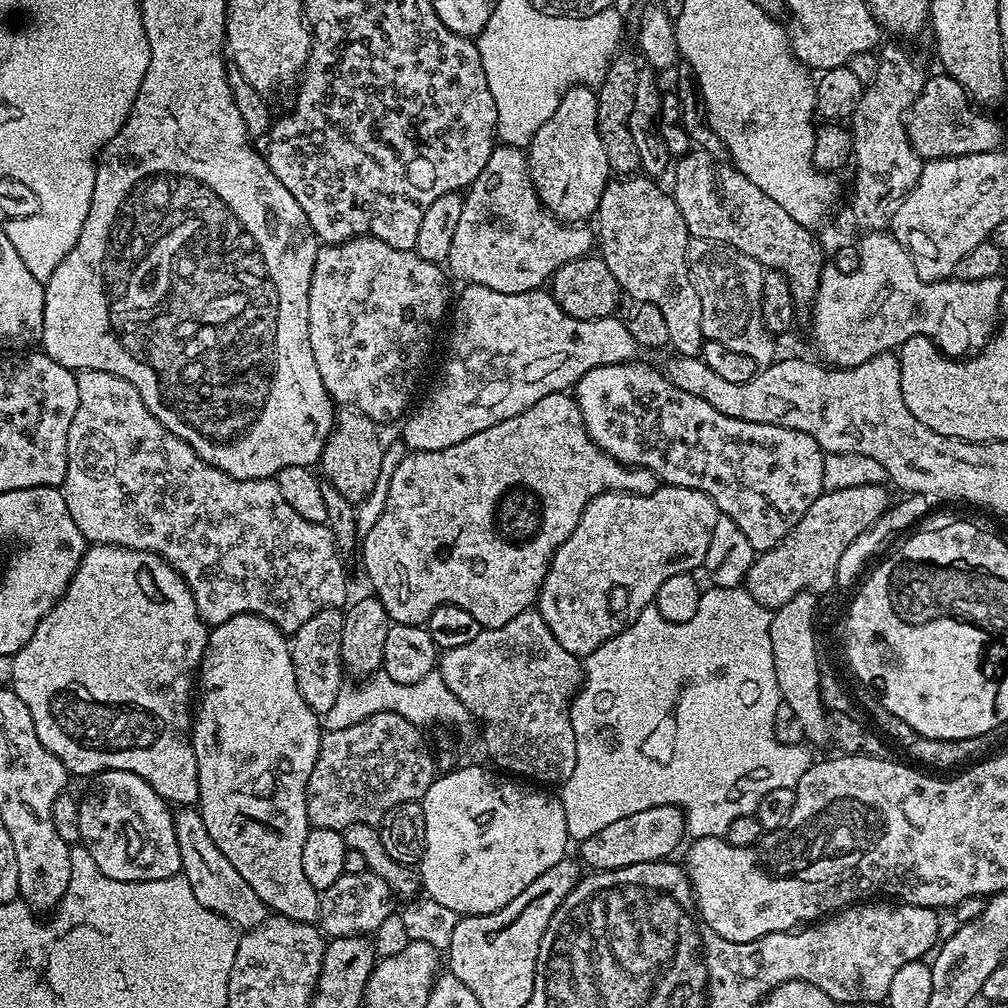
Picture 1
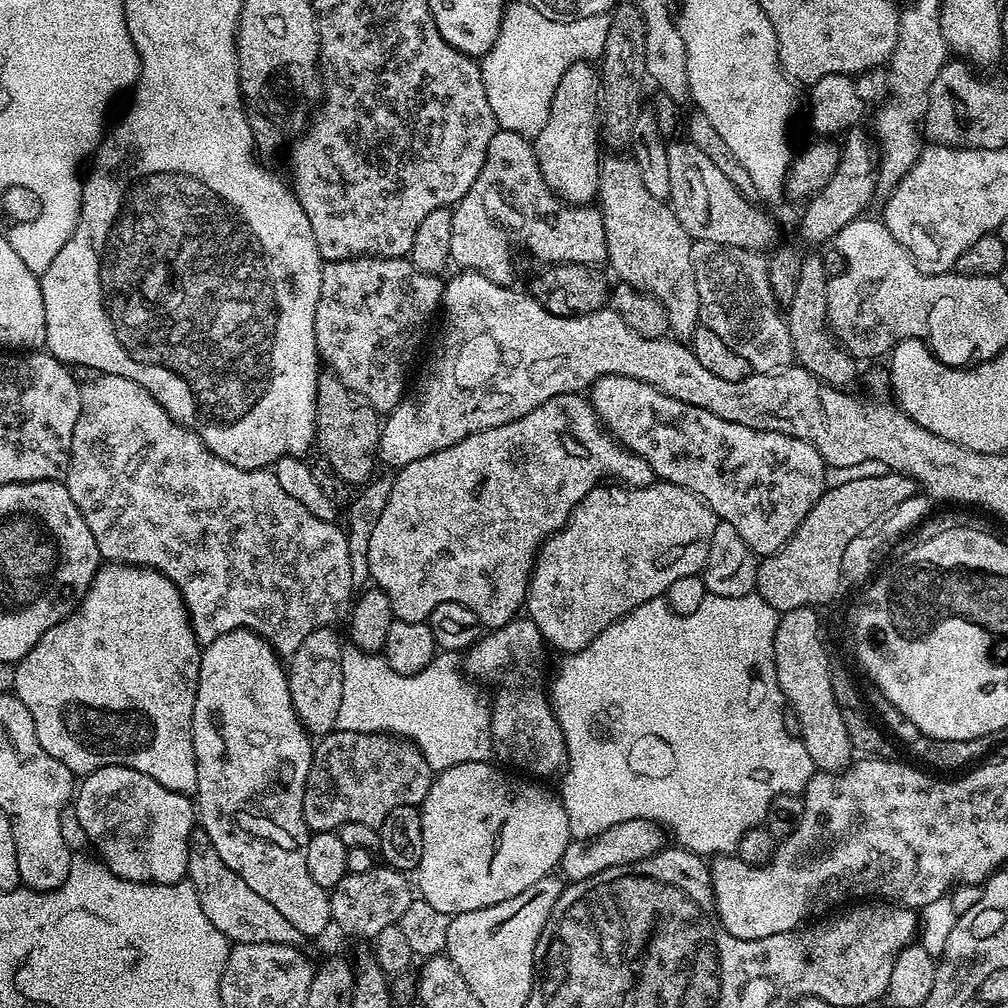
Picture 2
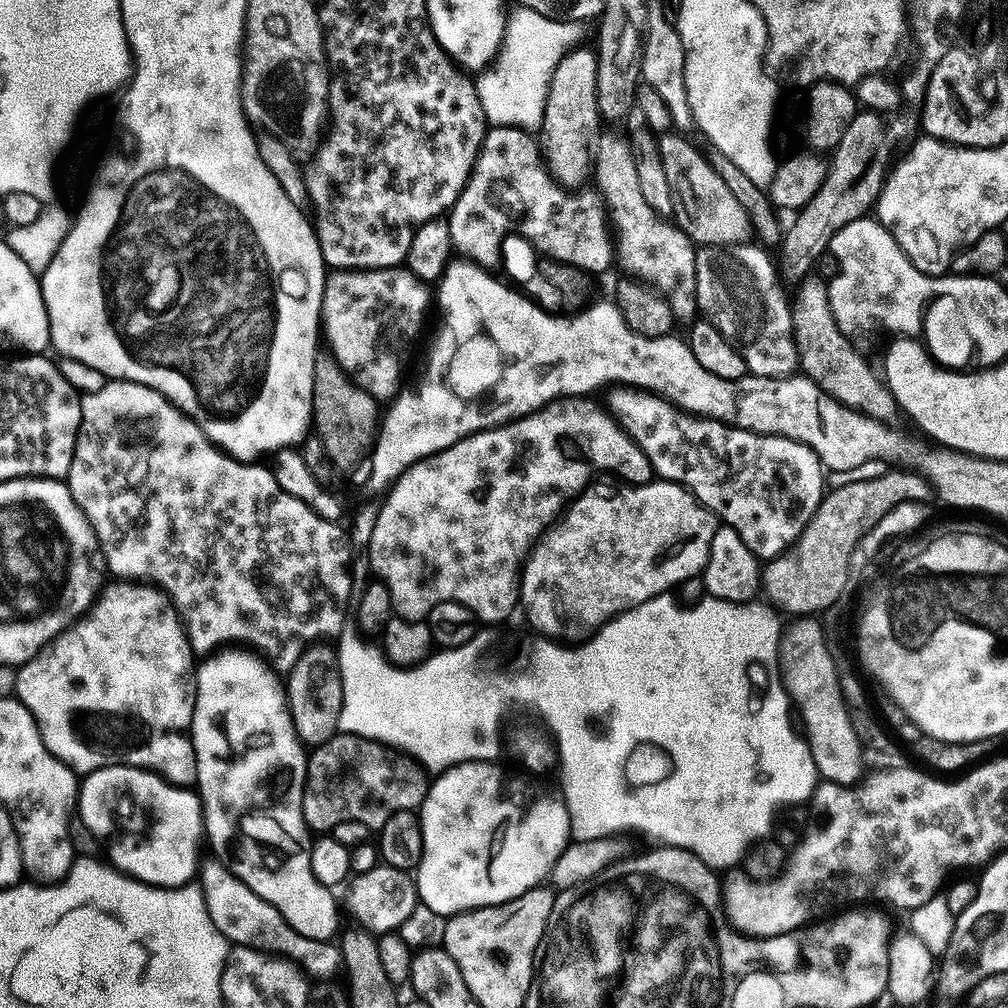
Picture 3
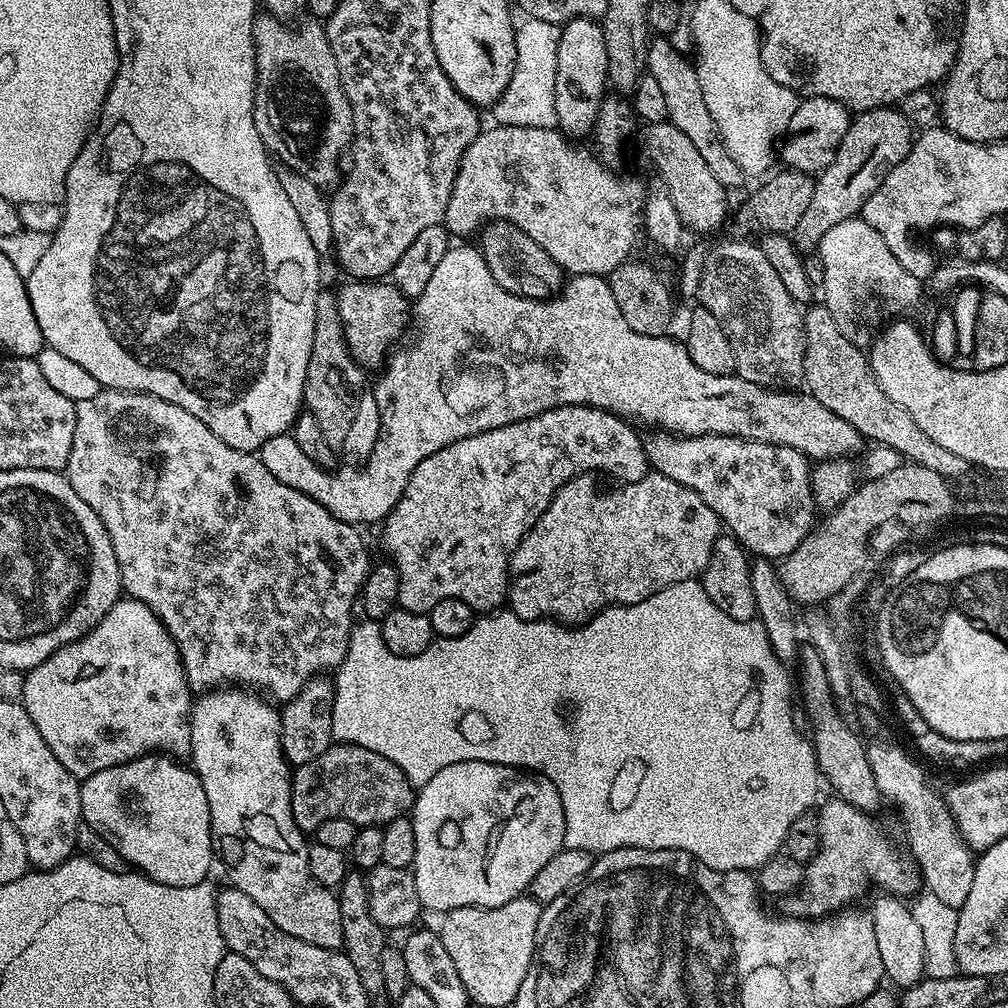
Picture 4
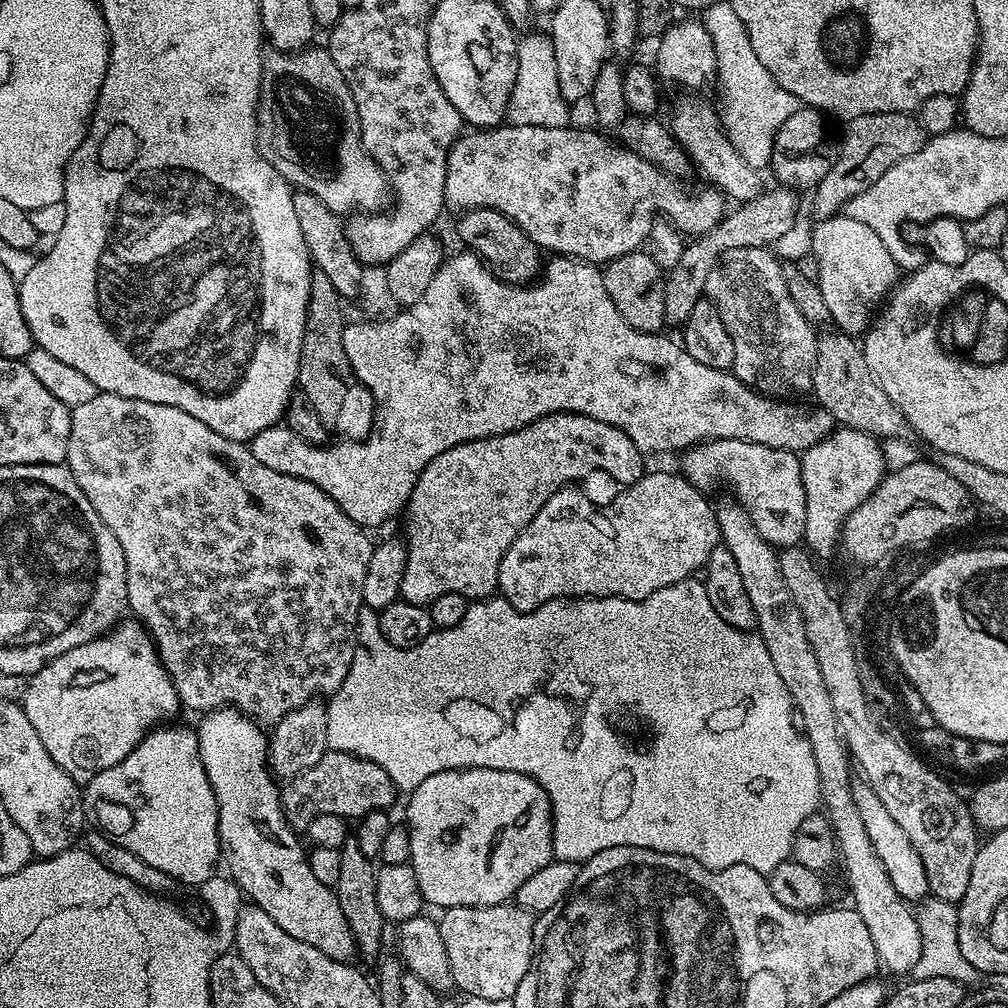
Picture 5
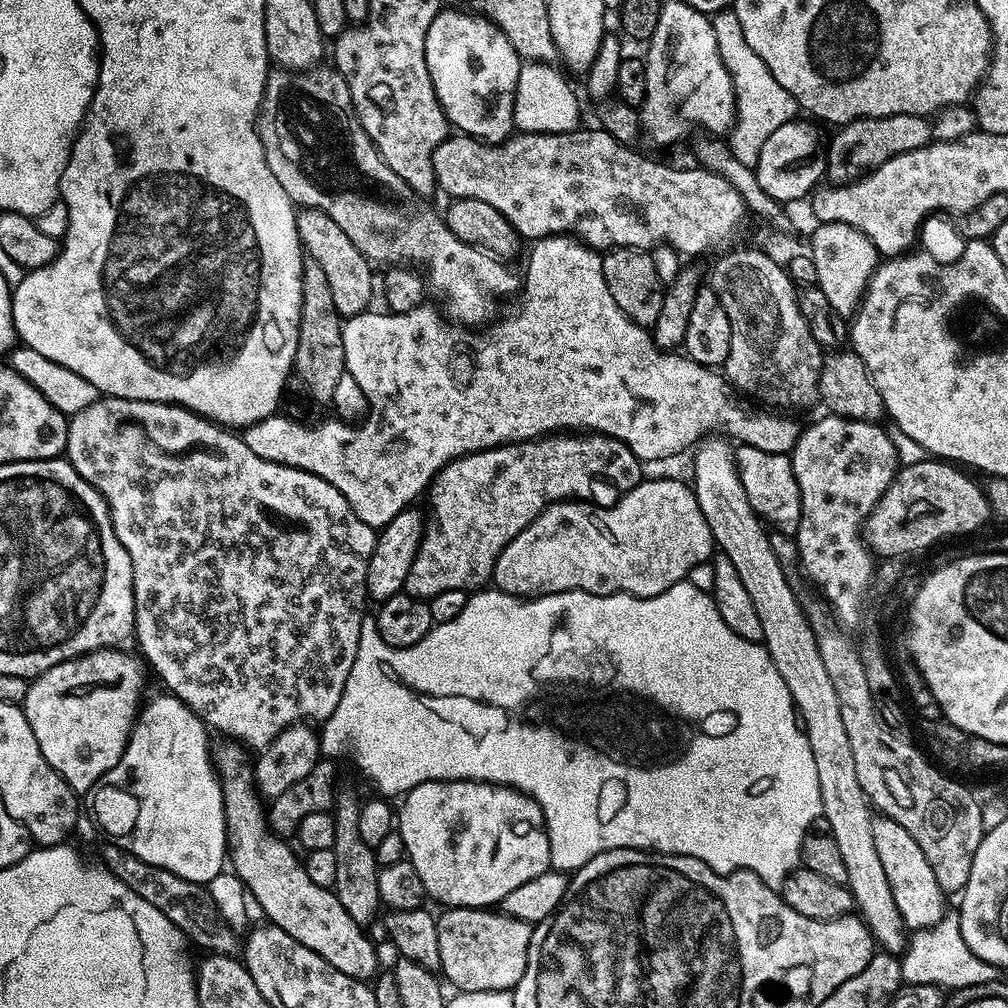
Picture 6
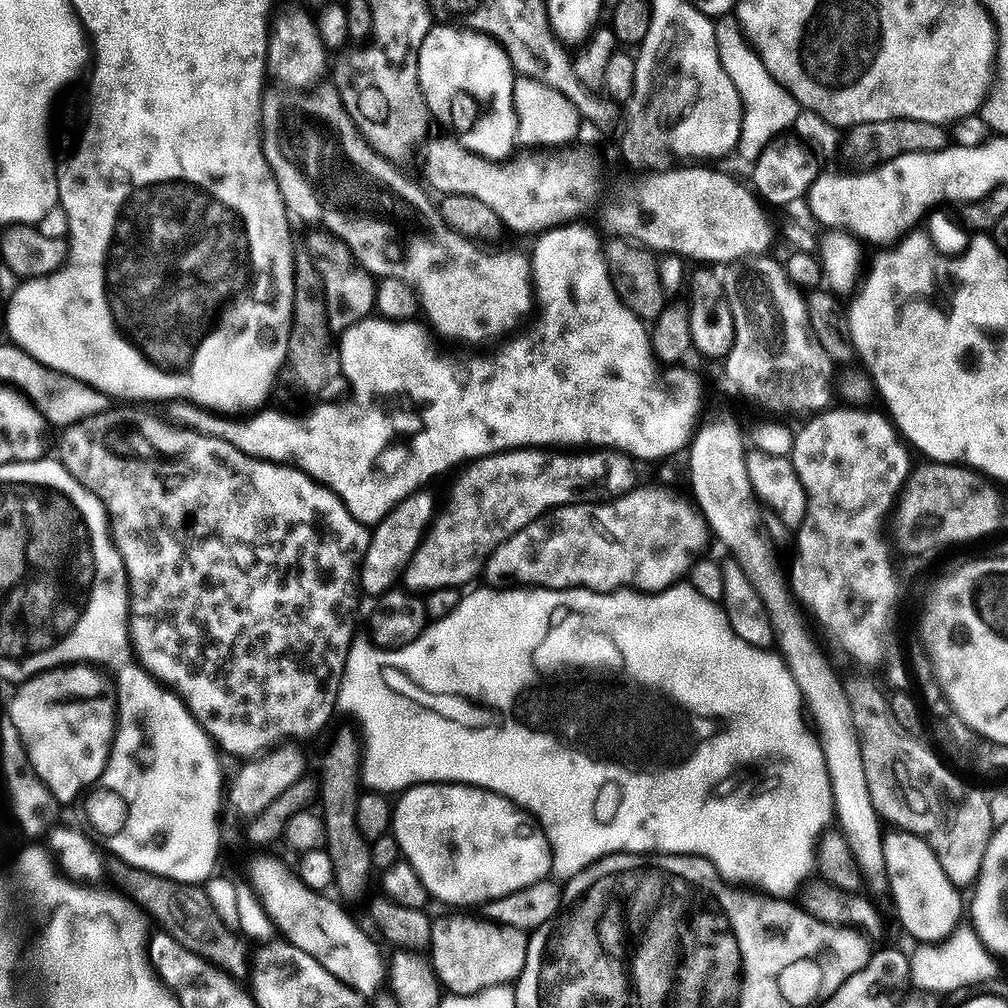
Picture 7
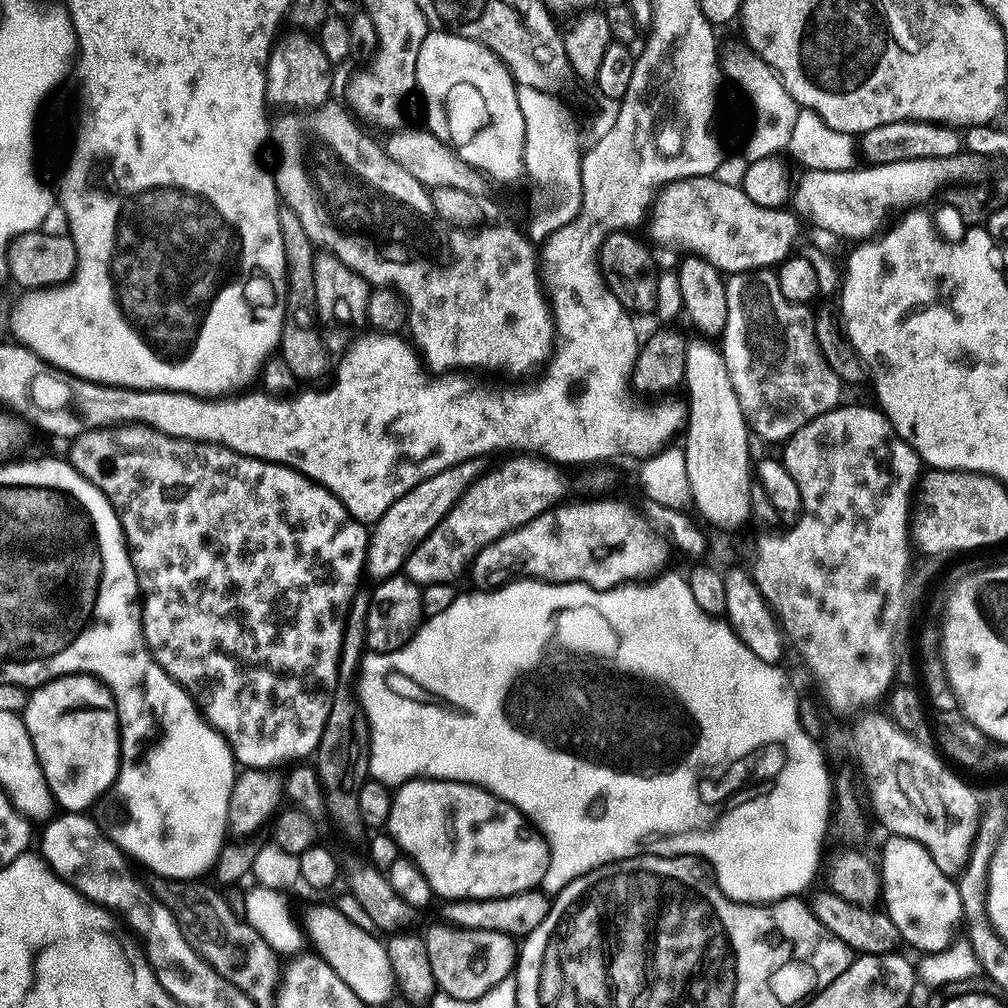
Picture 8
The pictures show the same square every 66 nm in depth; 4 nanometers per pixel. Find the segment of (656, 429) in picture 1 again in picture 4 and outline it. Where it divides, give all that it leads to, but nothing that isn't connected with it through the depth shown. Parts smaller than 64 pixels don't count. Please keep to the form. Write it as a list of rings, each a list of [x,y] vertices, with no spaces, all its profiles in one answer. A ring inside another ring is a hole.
[[[663,430],[653,431],[653,436],[645,435],[643,437],[644,449],[648,455],[648,463],[657,472],[661,472],[666,478],[674,478],[674,482],[678,482],[682,486],[686,486],[690,490],[694,490],[694,494],[698,494],[698,498],[702,498],[702,502],[706,502],[706,506],[710,506],[710,510],[714,510],[714,514],[719,518],[721,525],[731,535],[739,540],[741,546],[747,550],[753,557],[771,560],[773,562],[783,561],[794,550],[798,550],[798,546],[802,542],[802,538],[806,538],[814,527],[814,519],[812,515],[818,512],[817,506],[812,501],[812,470],[810,467],[809,457],[802,455],[798,450],[794,450],[790,446],[774,446],[766,442],[754,442],[746,438],[738,438],[737,436],[681,436]]]

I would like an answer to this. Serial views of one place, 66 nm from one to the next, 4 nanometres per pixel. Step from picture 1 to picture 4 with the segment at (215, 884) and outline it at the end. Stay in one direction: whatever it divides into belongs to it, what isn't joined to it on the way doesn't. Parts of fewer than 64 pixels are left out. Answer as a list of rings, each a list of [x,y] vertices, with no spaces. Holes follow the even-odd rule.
[[[221,887],[216,898],[216,909],[225,949],[246,958],[246,962],[250,962],[250,966],[254,966],[254,970],[258,970],[262,978],[270,978],[270,982],[275,984],[280,984],[280,948],[308,948],[310,944],[274,926],[270,914],[266,914],[266,910],[262,910],[262,906],[254,902],[254,898],[242,894],[242,890],[237,888]]]

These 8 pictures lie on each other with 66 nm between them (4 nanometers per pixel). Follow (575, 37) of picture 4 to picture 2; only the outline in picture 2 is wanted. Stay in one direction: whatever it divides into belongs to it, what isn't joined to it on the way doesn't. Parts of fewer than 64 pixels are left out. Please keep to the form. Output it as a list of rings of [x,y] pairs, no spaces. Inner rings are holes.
[[[588,62],[570,66],[554,90],[546,126],[542,126],[534,138],[536,161],[546,186],[569,206],[591,205],[600,190],[602,129],[598,123],[599,115],[599,71]]]

